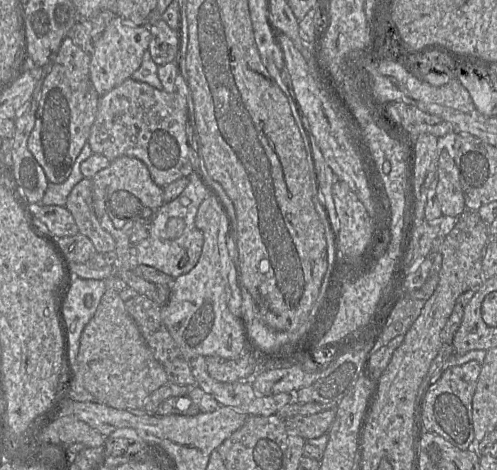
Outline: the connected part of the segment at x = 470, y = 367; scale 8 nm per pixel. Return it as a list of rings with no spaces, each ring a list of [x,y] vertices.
[[[471,360],[463,365],[449,367],[427,392],[422,408],[425,431],[442,436],[461,450],[474,450],[475,440],[472,414],[472,399],[476,391],[481,364]]]

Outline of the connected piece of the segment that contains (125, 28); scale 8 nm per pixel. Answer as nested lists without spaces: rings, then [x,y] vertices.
[[[111,16],[99,40],[90,54],[89,76],[99,96],[103,96],[123,83],[140,67],[148,50],[151,33],[148,26],[132,25],[118,16]]]

